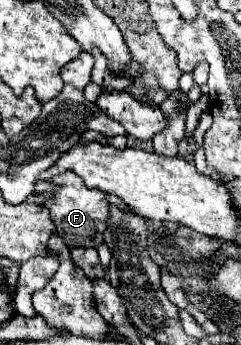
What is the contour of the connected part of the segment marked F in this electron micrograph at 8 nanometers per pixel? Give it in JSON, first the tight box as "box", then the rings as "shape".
{"box":[46,171,108,247],"shape":[[[64,171],[54,177],[50,177],[50,183],[54,185],[52,199],[46,201],[46,207],[50,211],[50,219],[56,227],[56,233],[64,239],[68,247],[96,247],[102,243],[102,235],[106,231],[106,219],[108,219],[108,207],[106,195],[98,189],[88,189],[82,179],[74,171]]]}

